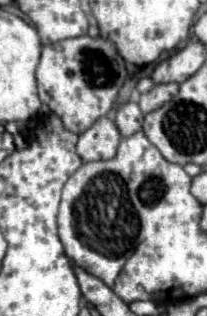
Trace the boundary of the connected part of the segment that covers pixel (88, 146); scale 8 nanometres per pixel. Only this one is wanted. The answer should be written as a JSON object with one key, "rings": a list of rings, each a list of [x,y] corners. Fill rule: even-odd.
{"rings":[[[102,116],[100,120],[96,120],[96,124],[92,124],[92,128],[88,128],[78,136],[76,152],[84,162],[110,160],[116,154],[120,140],[122,136],[114,120]]]}

